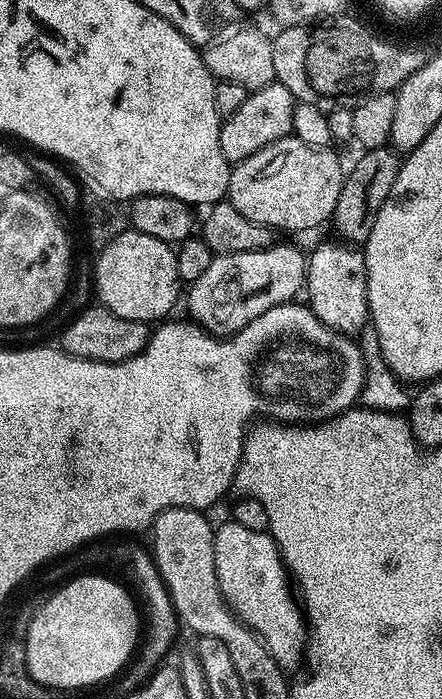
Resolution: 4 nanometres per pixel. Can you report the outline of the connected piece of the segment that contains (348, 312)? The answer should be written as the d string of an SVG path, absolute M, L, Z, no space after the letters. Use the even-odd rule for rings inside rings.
M348 242L320 244L306 260L307 307L323 324L336 332L357 334L369 323L368 271L363 251Z

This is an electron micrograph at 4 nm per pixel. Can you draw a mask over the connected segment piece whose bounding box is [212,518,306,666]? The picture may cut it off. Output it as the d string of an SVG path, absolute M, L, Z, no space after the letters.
M225 519L225 524L217 523L212 533L214 546L214 564L218 584L224 594L228 605L263 640L271 650L274 659L281 666L289 666L296 660L296 655L301 655L306 644L306 620L302 615L301 605L292 597L293 585L290 583L289 573L284 567L284 559L280 556L280 547L276 545L268 532L246 530L246 526L238 526L234 519Z

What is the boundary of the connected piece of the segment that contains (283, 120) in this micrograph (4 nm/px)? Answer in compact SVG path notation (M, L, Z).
M279 82L251 89L246 102L242 102L242 106L234 110L234 114L223 117L220 125L222 154L228 159L229 165L240 164L246 158L250 158L250 154L258 154L258 150L292 135L297 103L290 90L286 90L286 86L282 86Z

